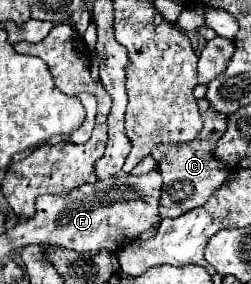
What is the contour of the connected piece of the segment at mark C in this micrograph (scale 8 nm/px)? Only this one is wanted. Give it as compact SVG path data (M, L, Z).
M204 99L198 101L198 107L200 107L203 127L202 131L198 133L198 137L190 145L178 145L178 147L166 145L166 147L156 147L152 151L152 157L158 161L158 169L164 177L164 191L162 191L162 199L160 199L160 217L178 217L190 209L204 205L212 197L212 193L230 175L226 163L222 163L214 155L214 147L216 147L218 139L222 137L222 131L226 131L228 117L222 115L220 111L214 111L214 107L210 107L210 103L206 103Z

